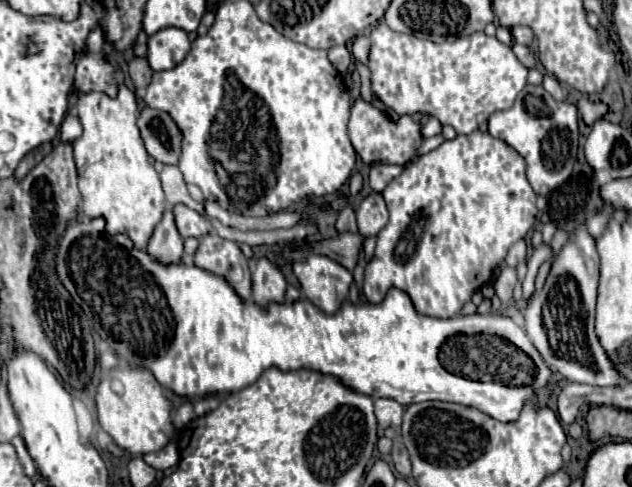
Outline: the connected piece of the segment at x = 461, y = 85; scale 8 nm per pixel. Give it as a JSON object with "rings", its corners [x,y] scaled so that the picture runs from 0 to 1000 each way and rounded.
{"rings":[[[601,47],[585,68],[589,101],[585,101],[585,129],[582,142],[589,150],[589,187],[601,195],[601,203],[623,224],[630,236],[655,236],[668,228],[674,236],[687,236],[696,244],[699,257],[715,257],[722,273],[747,273],[750,265],[763,265],[772,240],[782,228],[807,224],[813,216],[816,195],[832,175],[835,142],[816,121],[810,97],[791,88],[785,76],[772,76],[766,68],[750,68],[718,88],[684,88],[668,84],[652,72],[627,68],[611,47]]]}

